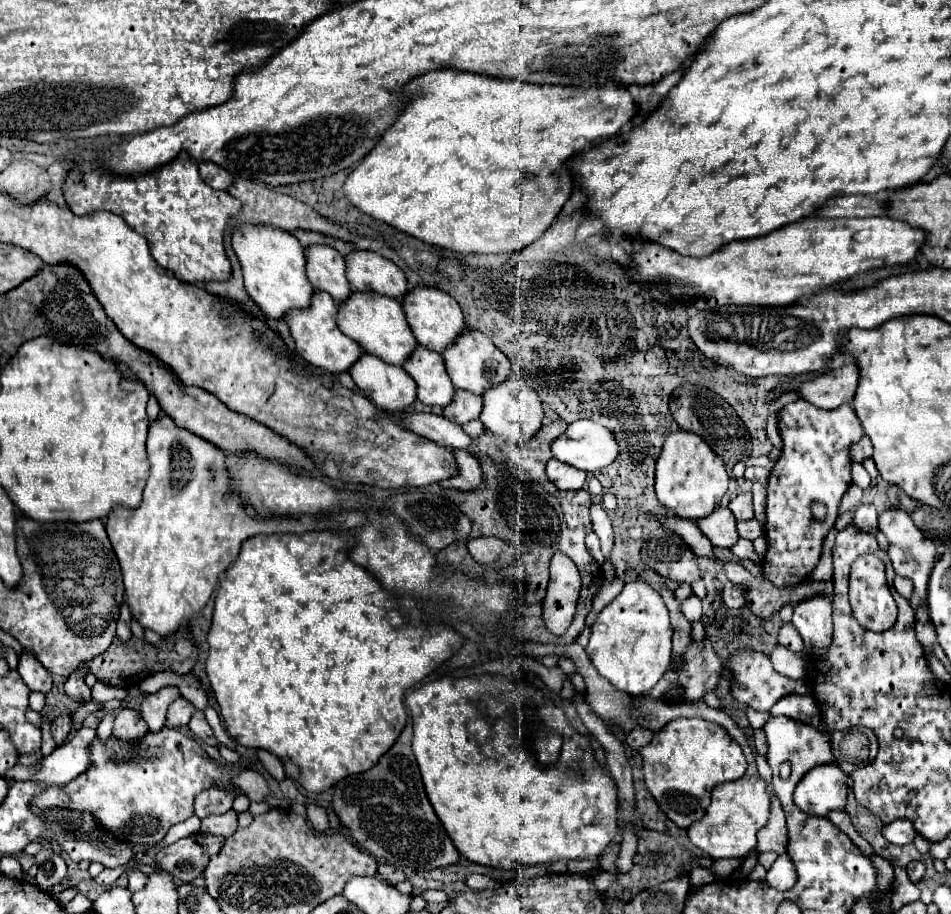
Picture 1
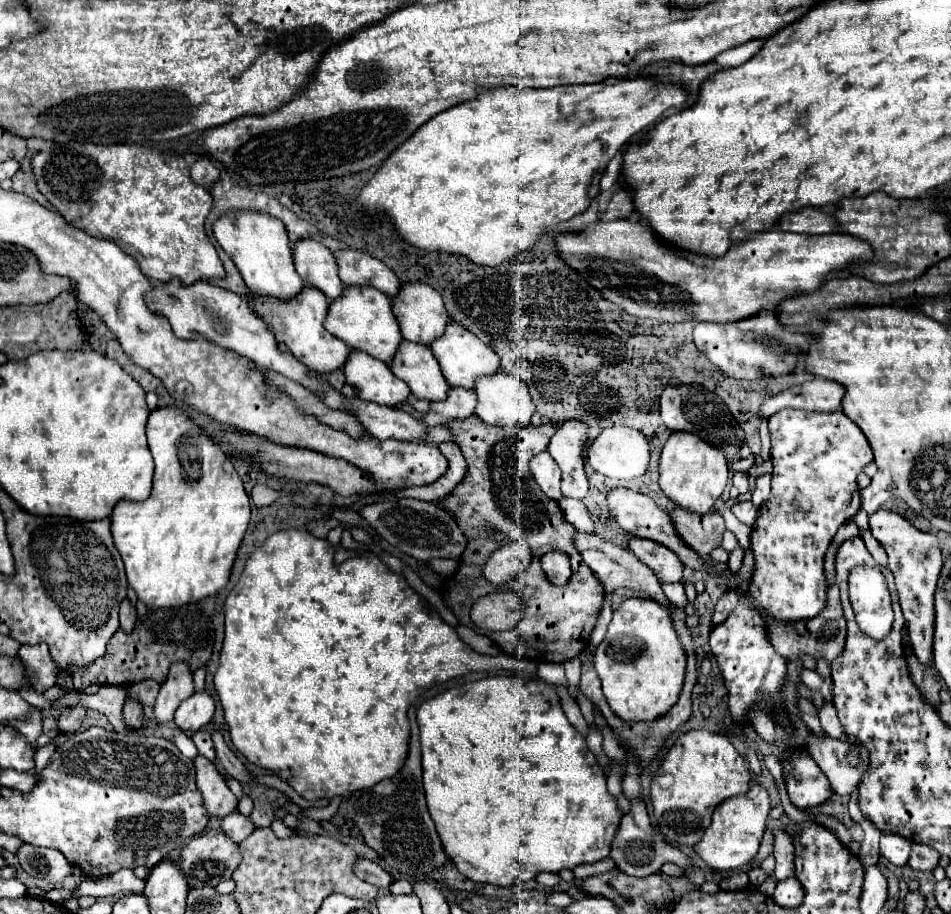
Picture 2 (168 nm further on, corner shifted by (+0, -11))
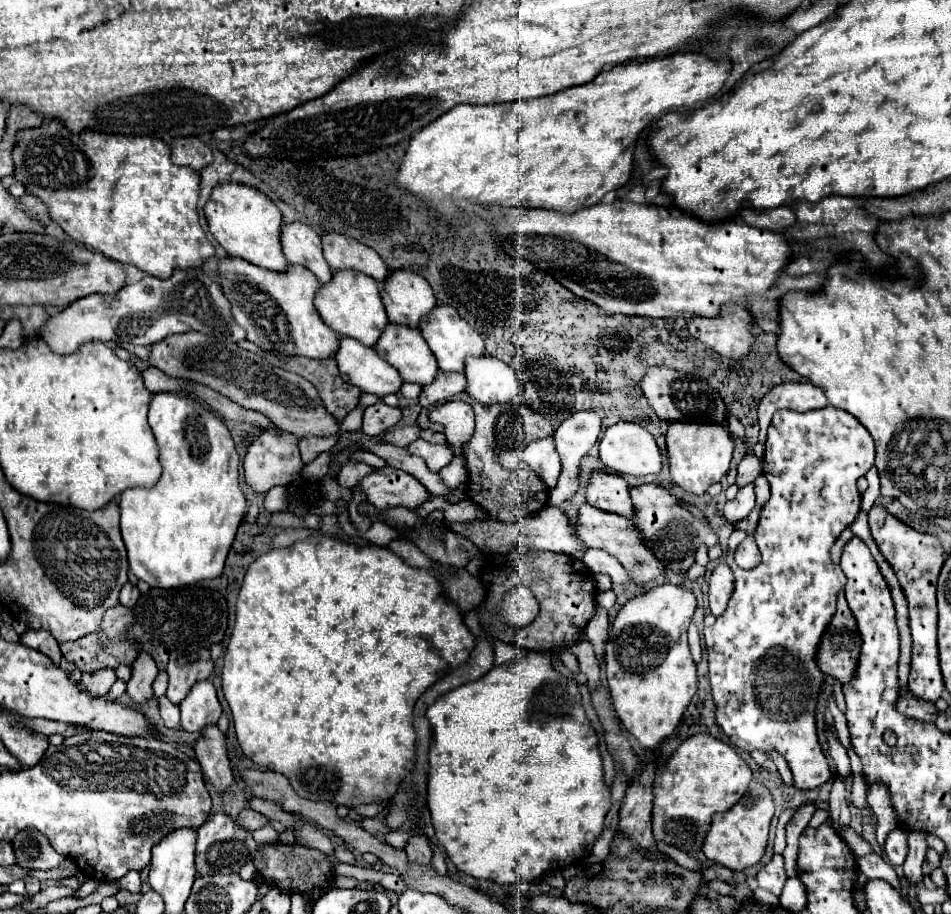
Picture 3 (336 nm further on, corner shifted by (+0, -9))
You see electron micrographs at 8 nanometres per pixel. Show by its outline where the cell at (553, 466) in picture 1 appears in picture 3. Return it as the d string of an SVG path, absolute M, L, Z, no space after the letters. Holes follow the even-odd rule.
M552 436L530 442L528 446L524 446L522 460L542 478L542 482L548 488L556 486L562 464L560 464L560 456L556 452L556 444L554 444Z

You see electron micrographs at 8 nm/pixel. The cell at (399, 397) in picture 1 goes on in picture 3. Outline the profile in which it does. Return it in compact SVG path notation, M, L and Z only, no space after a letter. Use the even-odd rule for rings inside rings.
M340 338L336 350L338 372L344 382L358 386L362 392L386 396L398 392L402 386L402 378L396 368L392 368L386 360L382 360L374 348L368 348L354 338Z

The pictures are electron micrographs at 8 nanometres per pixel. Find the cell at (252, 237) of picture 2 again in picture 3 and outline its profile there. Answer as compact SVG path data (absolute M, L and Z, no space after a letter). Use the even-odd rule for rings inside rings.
M222 182L212 190L204 214L212 236L230 256L244 258L274 272L282 272L288 266L280 246L280 210L276 210L276 204L260 190L240 182Z

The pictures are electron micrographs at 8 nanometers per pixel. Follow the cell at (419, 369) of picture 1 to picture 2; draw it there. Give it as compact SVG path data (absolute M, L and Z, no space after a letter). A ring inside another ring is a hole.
M402 342L392 364L392 372L404 380L418 400L444 402L448 396L448 382L430 348Z

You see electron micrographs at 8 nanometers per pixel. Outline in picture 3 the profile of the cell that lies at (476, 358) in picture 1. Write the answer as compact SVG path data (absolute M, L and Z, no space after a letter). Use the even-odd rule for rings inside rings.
M440 304L432 312L428 312L428 318L424 318L420 322L420 332L422 332L424 340L428 342L432 354L436 356L438 368L444 372L464 370L464 358L466 356L484 354L484 342L482 342L480 334L468 322L464 322L460 318L460 314L456 314L456 308L452 308L448 304Z

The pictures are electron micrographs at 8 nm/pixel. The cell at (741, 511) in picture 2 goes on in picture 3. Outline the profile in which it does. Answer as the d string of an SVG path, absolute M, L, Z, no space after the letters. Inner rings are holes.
M749 483L738 490L738 496L732 502L726 502L724 516L728 522L736 524L742 518L746 518L752 508L754 508L754 484Z

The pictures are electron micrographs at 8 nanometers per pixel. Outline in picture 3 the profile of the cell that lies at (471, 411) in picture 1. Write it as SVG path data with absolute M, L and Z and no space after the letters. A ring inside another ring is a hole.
M438 370L434 382L422 388L420 404L424 408L436 406L436 404L442 404L442 402L450 400L454 394L460 394L464 390L466 390L464 372L442 372L442 370Z

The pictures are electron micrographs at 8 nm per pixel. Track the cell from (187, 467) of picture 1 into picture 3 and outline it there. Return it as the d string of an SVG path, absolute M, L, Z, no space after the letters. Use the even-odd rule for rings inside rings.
M170 392L152 394L148 422L160 446L160 462L164 470L152 488L128 488L120 498L120 526L122 540L128 550L130 570L138 576L138 580L160 588L190 586L198 580L218 578L236 530L246 514L246 498L238 482L240 456L234 440L226 424L190 396Z

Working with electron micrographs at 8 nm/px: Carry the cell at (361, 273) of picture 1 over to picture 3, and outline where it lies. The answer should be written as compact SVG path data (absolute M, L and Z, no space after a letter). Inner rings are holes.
M328 232L322 234L322 248L324 248L324 258L332 270L340 270L340 268L358 270L372 276L378 282L384 282L388 276L388 268L384 266L384 260L372 248L364 246L354 238Z

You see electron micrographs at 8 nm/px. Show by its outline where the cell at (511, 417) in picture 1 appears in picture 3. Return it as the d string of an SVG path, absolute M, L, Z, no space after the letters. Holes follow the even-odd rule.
M488 354L468 356L464 374L468 382L466 392L486 406L492 402L514 402L524 392L514 368Z

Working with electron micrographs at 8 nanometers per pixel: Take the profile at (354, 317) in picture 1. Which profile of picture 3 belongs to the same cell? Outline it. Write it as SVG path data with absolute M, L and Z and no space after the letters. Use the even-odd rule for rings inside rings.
M334 270L332 280L328 284L320 284L320 288L316 290L314 306L320 312L322 320L338 336L350 336L366 346L374 346L376 340L380 338L384 326L388 324L388 316L386 316L384 304L380 300L378 282L356 270Z

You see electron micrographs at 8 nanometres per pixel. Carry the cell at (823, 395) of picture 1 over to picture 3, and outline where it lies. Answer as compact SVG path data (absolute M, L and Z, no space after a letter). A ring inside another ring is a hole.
M786 382L780 386L774 386L762 400L760 400L760 442L766 440L766 430L770 426L772 414L780 408L796 410L796 412L808 412L828 406L828 400L824 398L824 392L820 388L814 388L810 382Z

